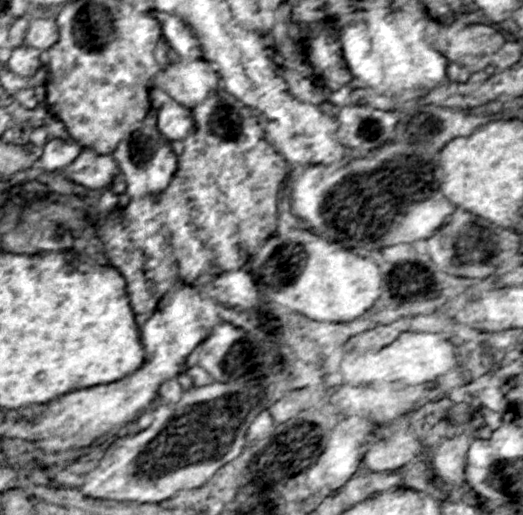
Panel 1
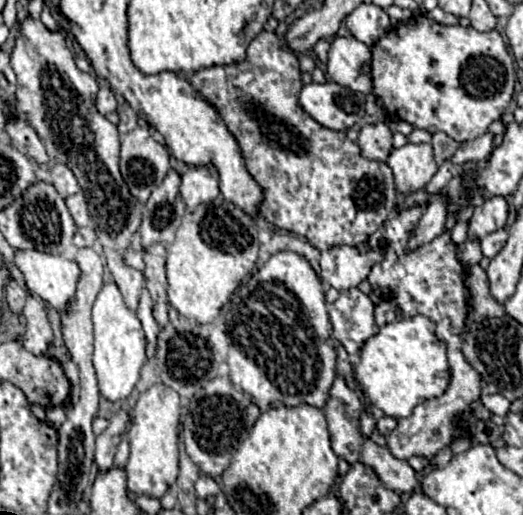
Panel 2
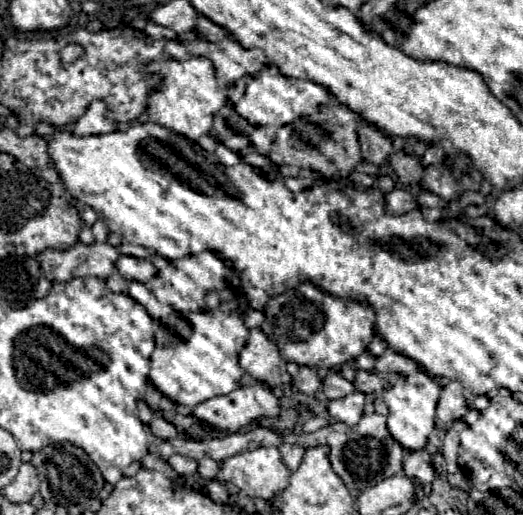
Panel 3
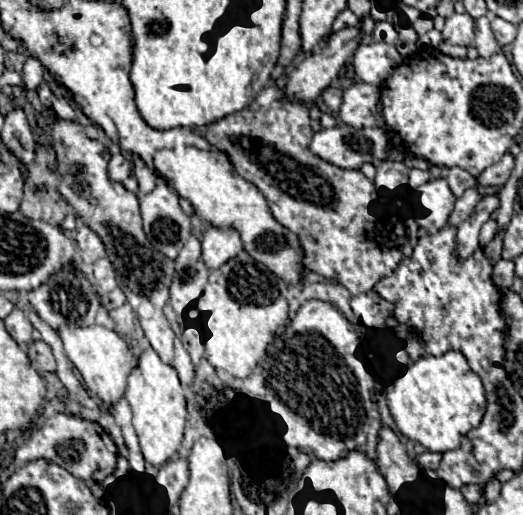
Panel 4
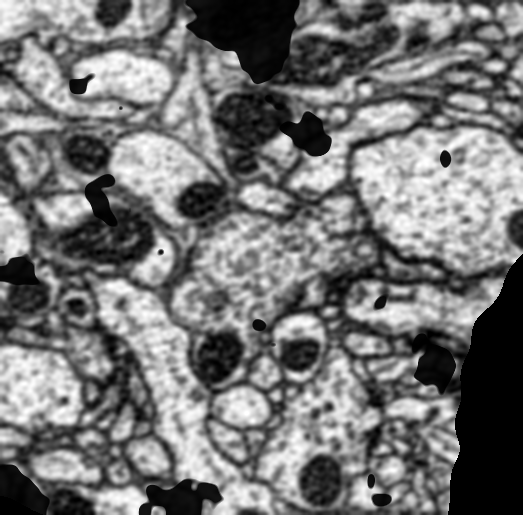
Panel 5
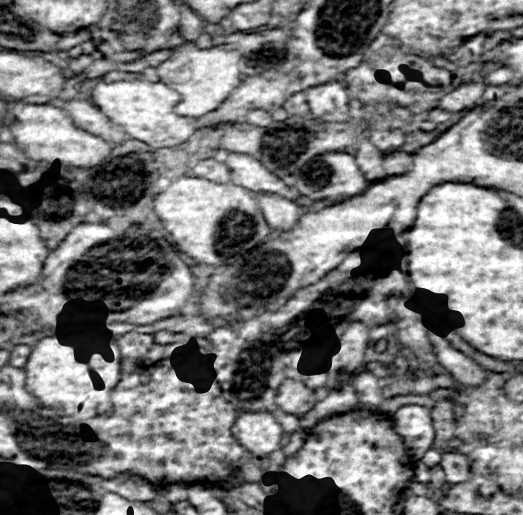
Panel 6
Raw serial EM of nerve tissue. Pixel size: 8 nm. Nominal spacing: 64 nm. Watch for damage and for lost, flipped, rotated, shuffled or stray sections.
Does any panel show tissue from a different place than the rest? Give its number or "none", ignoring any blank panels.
3

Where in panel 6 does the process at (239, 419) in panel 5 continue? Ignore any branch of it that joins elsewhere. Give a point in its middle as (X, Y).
(258, 432)

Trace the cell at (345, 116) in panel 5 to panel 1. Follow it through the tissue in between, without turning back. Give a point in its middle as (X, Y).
(170, 391)

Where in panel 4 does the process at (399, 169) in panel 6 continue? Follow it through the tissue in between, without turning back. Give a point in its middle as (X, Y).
(147, 179)

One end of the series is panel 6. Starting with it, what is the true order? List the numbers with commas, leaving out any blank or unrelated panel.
6, 4, 2, 1, 5

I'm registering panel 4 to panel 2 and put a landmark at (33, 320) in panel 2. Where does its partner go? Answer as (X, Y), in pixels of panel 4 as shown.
(72, 390)

